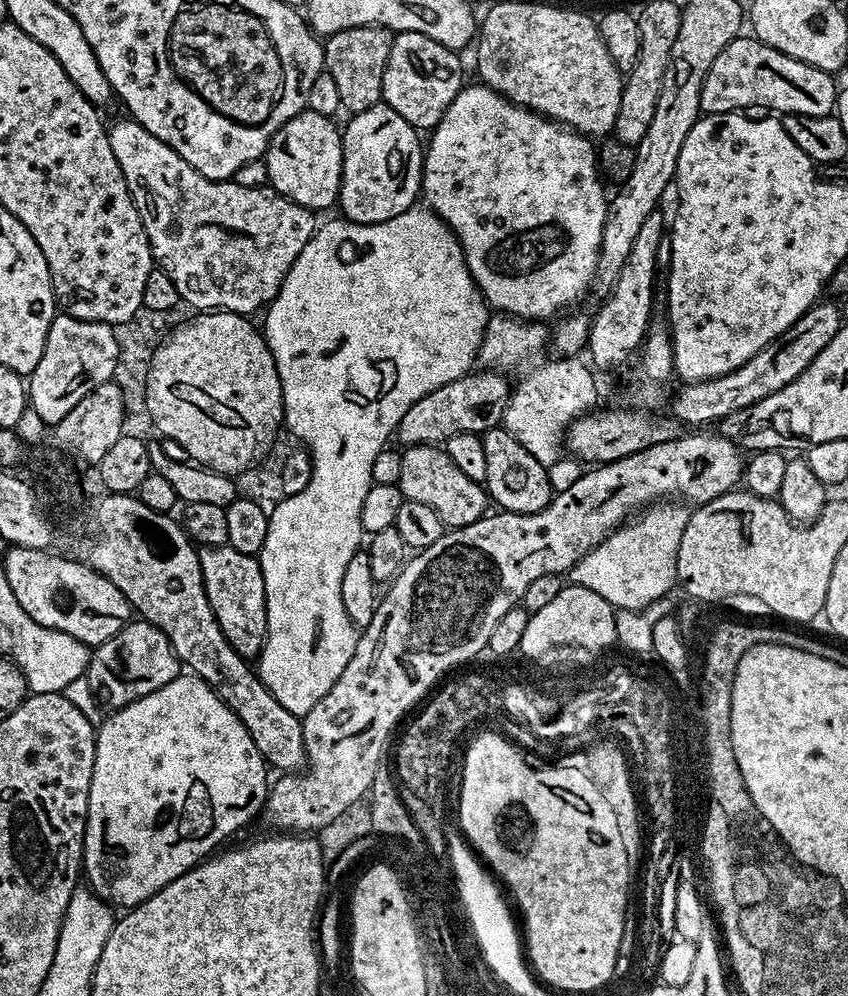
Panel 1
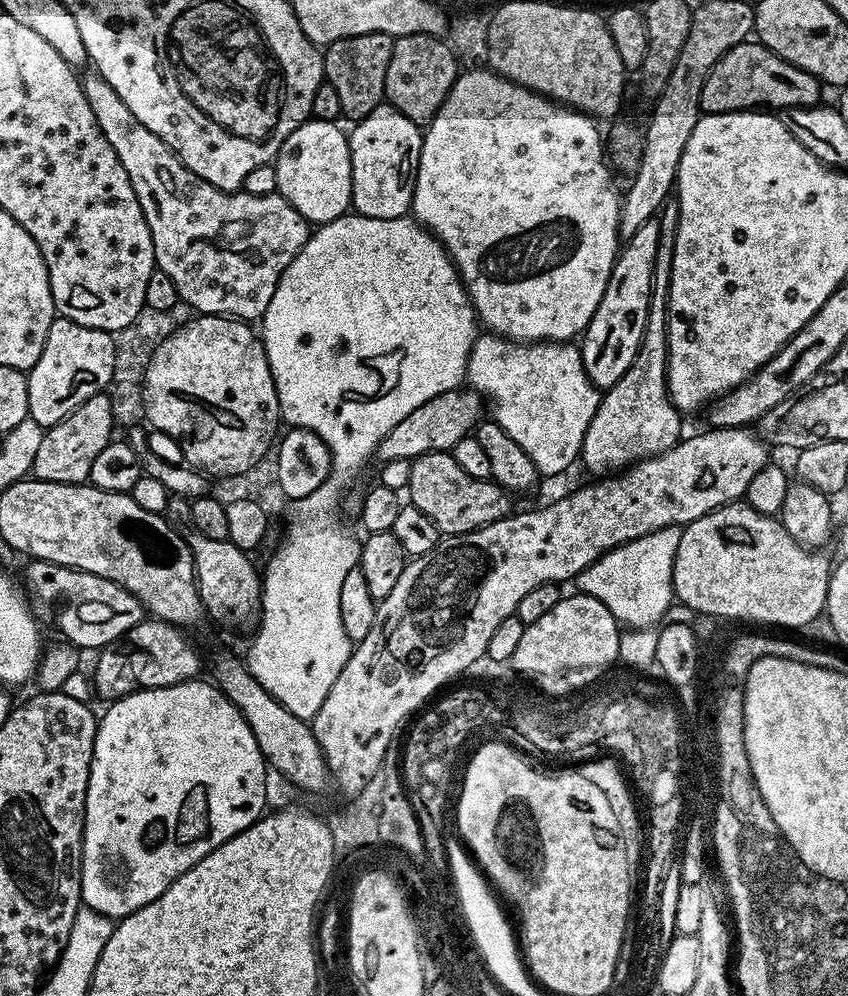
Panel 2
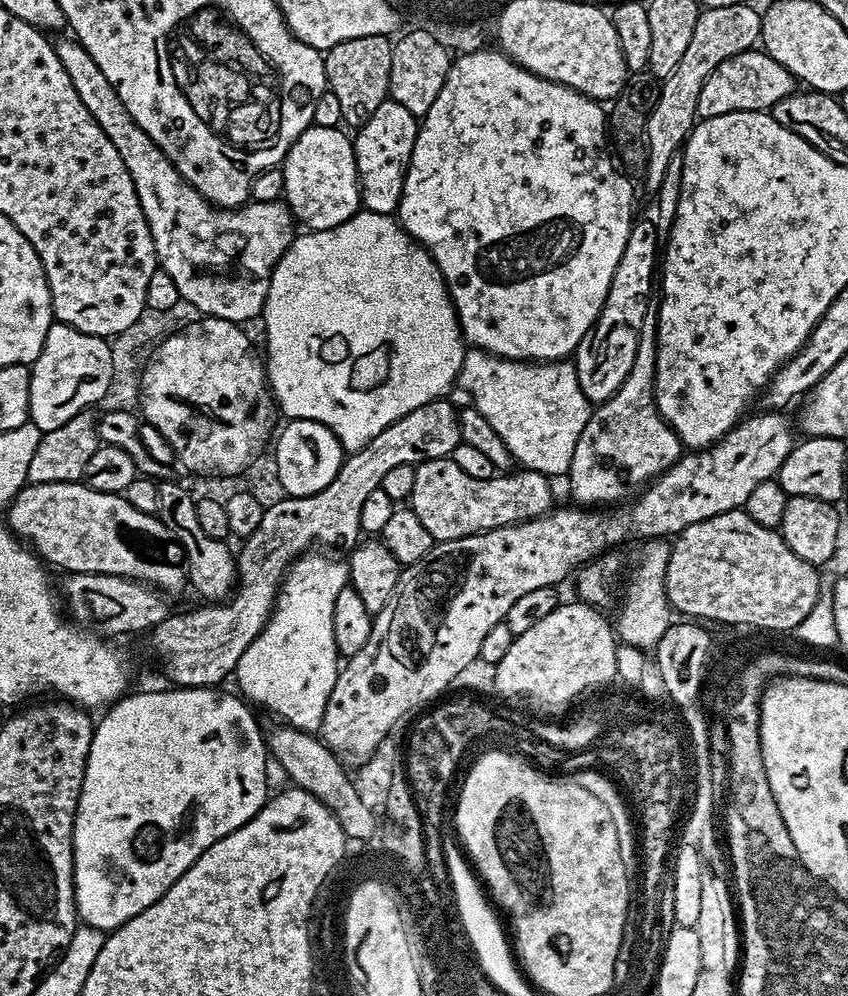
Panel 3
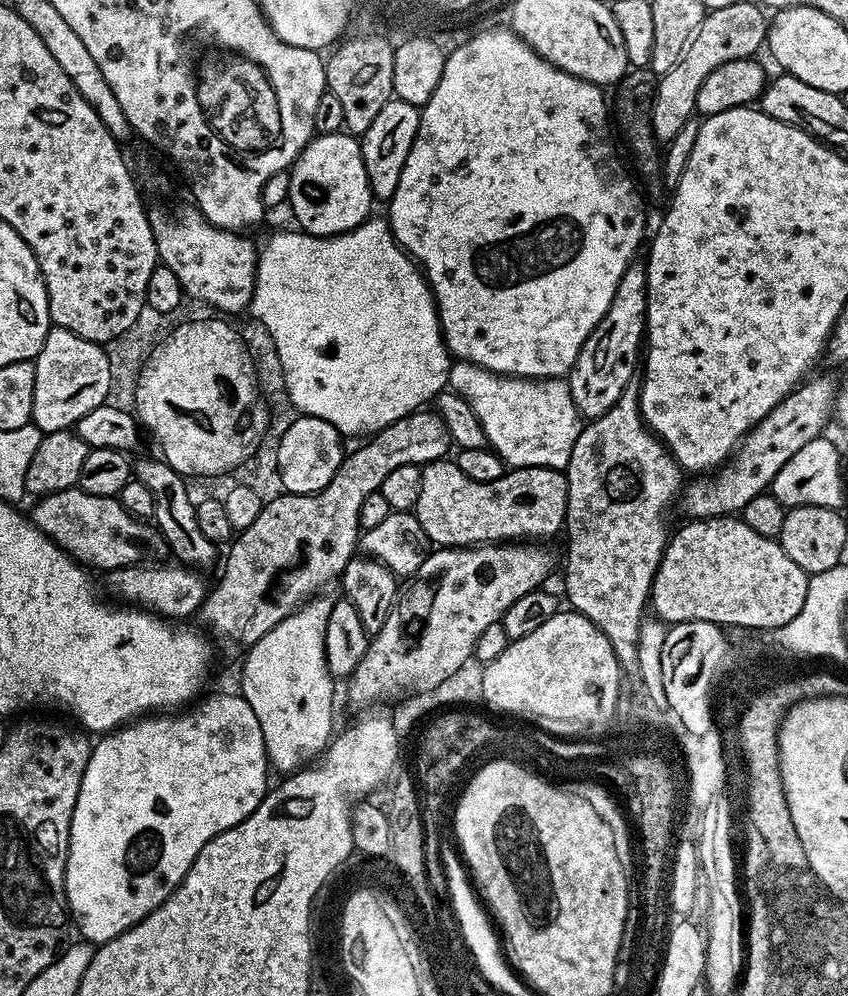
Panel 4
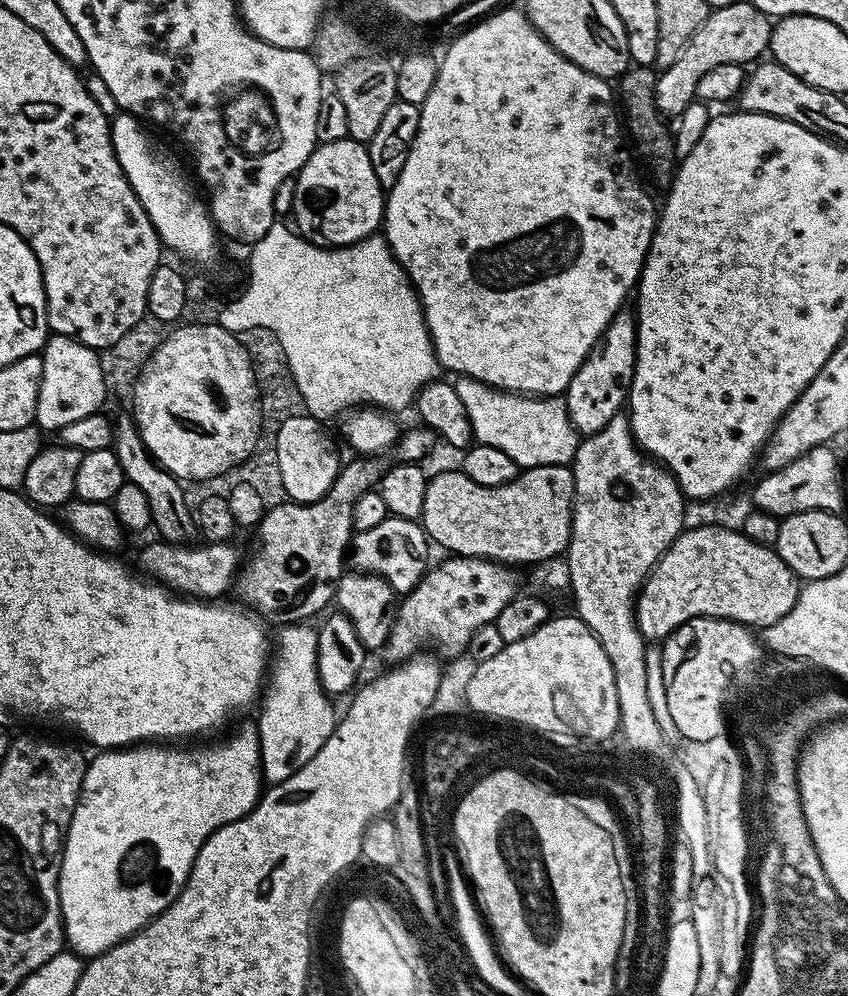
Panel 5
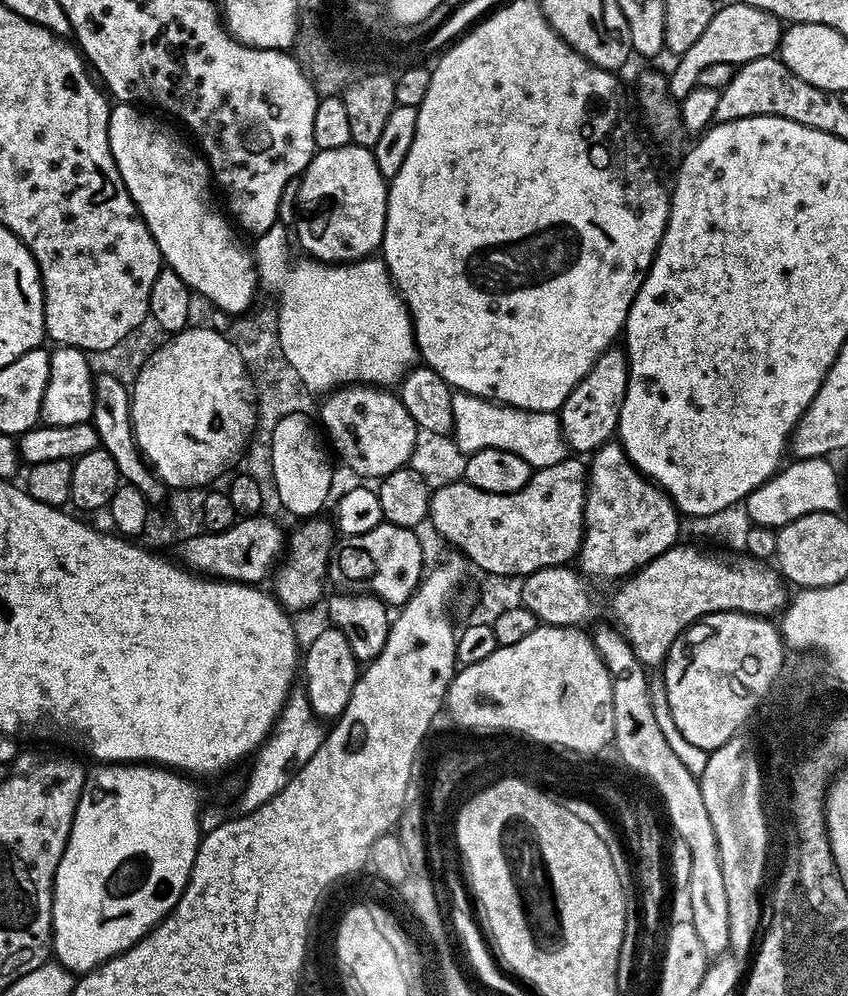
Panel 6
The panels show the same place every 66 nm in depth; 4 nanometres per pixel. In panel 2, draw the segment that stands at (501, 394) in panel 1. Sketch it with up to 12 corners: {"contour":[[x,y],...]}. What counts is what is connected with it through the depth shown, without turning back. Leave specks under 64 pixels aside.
{"contour":[[443,392],[406,414],[375,455],[451,452],[481,423],[479,392]]}

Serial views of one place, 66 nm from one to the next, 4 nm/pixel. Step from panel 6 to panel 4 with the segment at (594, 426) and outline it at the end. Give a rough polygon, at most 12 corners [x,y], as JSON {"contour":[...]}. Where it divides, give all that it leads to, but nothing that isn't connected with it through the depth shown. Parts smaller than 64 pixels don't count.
{"contour":[[648,270],[622,274],[566,381],[585,421],[633,383]]}

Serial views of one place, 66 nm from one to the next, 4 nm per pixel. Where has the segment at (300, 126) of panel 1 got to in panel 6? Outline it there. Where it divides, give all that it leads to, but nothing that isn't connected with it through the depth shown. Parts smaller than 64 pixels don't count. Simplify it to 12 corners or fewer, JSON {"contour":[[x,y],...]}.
{"contour":[[370,148],[304,167],[294,236],[347,264],[383,245],[388,184]]}

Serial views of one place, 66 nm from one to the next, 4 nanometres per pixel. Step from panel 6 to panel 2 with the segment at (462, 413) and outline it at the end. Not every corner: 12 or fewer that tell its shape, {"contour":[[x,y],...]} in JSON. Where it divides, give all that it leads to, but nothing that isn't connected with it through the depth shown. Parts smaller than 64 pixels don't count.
{"contour":[[482,332],[465,379],[539,475],[602,395],[568,342]]}

